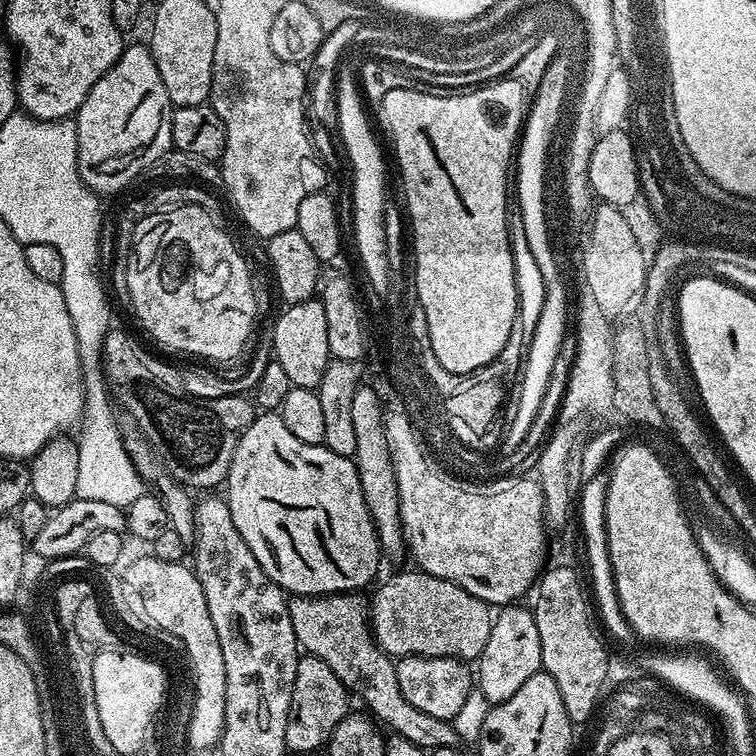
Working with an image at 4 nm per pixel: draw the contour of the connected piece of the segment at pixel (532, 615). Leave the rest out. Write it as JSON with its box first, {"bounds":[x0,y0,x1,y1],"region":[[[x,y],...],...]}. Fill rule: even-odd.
{"bounds":[474,602,542,705],"region":[[[513,602],[495,613],[486,650],[482,650],[474,668],[478,689],[488,699],[489,705],[506,702],[506,698],[510,698],[510,694],[515,694],[518,686],[526,682],[526,678],[542,668],[542,638],[538,638],[536,613],[531,607],[520,606]]]}

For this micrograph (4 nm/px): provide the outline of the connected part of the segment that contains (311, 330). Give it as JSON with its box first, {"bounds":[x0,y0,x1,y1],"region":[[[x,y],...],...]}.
{"bounds":[272,298,330,388],"region":[[[318,298],[289,304],[272,328],[274,358],[286,370],[294,388],[319,388],[322,374],[330,359],[330,346],[326,342],[326,310]]]}

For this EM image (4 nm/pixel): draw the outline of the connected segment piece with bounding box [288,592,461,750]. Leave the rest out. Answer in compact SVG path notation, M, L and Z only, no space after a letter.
M336 592L333 596L292 596L288 609L297 645L307 655L326 662L326 666L338 674L349 693L356 695L357 692L364 699L363 707L377 721L385 720L395 735L425 750L457 747L461 739L453 721L422 714L422 710L410 706L410 702L402 698L396 677L396 660L377 646L376 637L372 635L370 608L362 597L354 592Z

